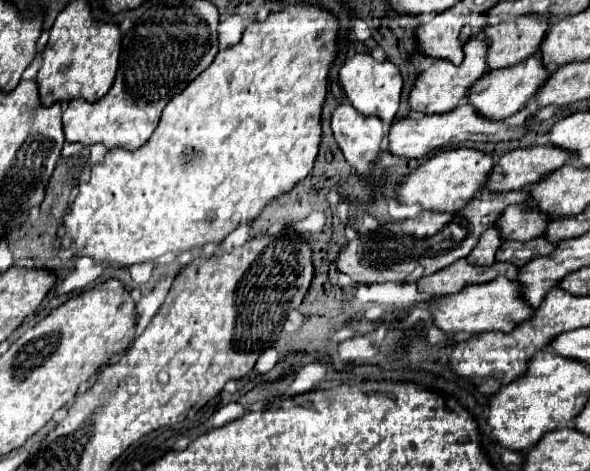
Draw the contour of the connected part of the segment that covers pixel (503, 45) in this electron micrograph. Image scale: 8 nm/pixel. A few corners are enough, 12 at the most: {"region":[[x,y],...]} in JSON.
{"region":[[513,16],[485,28],[487,70],[537,52],[549,24]]}

